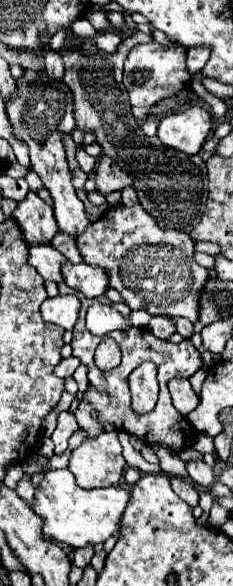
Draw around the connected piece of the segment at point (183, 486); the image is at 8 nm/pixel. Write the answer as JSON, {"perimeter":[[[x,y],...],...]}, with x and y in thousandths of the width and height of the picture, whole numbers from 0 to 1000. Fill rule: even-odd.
{"perimeter":[[[738,812],[730,823],[738,823],[747,840],[755,840],[807,863],[824,863],[824,867],[850,863],[850,840],[841,840],[841,833],[833,833],[824,823],[807,823],[798,816],[755,816],[755,812]]]}

